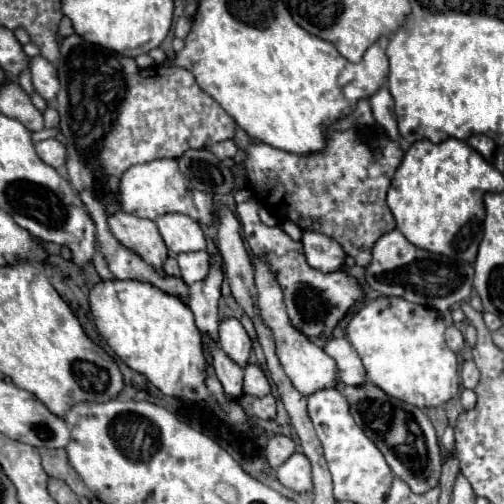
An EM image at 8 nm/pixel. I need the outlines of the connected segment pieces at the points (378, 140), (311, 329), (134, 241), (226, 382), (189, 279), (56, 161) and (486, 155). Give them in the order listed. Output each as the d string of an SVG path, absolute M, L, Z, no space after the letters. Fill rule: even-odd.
M361 99L357 103L357 107L337 119L335 123L331 123L325 129L325 147L315 151L315 153L307 153L307 155L297 155L297 153L287 153L281 149L275 149L267 143L261 141L253 141L247 149L245 149L245 159L243 159L243 181L245 185L251 189L253 197L267 207L271 213L275 213L277 219L289 219L295 225L299 225L299 229L303 231L317 231L323 235L329 235L331 239L335 239L345 255L355 259L355 265L359 267L367 267L371 261L371 247L375 245L375 241L383 235L395 229L395 219L385 203L385 195L387 189L391 185L391 179L399 167L403 159L403 149L399 141L391 141L385 135L385 129L373 119L371 107L367 99ZM371 165L385 165L381 171L381 175L369 175L369 167Z
M255 199L237 205L237 217L243 225L243 237L255 255L265 255L269 259L271 269L277 275L279 285L285 293L285 305L291 323L307 337L317 337L317 335L331 337L333 327L343 319L349 307L363 297L359 283L343 271L321 273L309 267L301 251L301 243L293 241L281 227L267 227L265 223L261 223L257 211L259 211L259 203Z
M117 211L109 215L109 229L121 245L137 253L153 267L161 267L167 259L167 247L153 221Z
M211 343L211 355L213 355L213 367L219 377L219 381L225 387L225 393L229 397L241 397L243 395L243 369L235 365L219 345Z
M207 251L181 253L177 259L179 259L179 267L181 267L181 279L187 285L205 279L205 275L209 271L209 253Z
M45 139L45 141L35 143L35 151L39 159L47 163L49 167L59 169L65 165L65 145L59 143L57 139Z
M473 135L473 137L467 139L467 145L471 145L477 153L481 153L483 159L487 159L487 161L493 159L495 143L493 143L489 137L485 137L485 135Z

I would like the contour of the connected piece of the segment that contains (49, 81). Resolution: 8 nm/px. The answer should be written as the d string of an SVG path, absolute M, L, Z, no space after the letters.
M39 55L39 57L31 59L29 71L31 71L31 79L33 79L35 91L47 103L55 103L55 97L57 97L57 91L59 91L59 79L57 79L55 65L51 65L47 59L43 59Z

